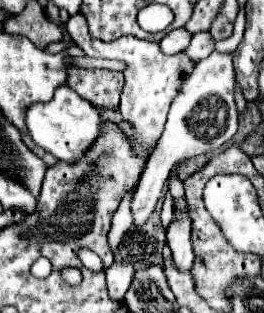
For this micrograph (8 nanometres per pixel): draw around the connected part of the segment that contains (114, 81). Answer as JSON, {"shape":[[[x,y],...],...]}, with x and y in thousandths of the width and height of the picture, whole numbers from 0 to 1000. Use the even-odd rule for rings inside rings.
{"shape":[[[273,182],[242,188],[258,208],[258,272],[356,342],[447,348],[470,240],[409,220],[311,220],[288,214]]]}

